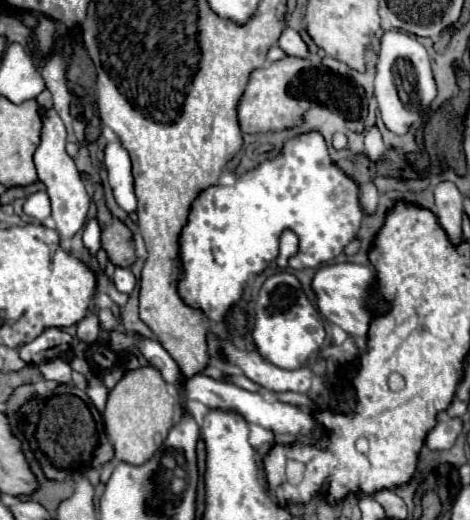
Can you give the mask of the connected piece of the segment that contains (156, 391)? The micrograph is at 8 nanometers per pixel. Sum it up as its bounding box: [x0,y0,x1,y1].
[103,367,175,465]

